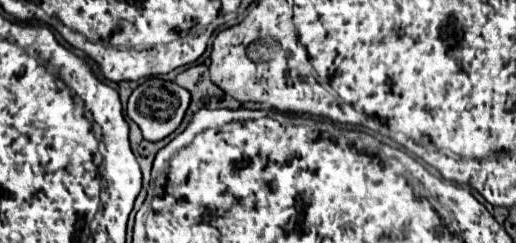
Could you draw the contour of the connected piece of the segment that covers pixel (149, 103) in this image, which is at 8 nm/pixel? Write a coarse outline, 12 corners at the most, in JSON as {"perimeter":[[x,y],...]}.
{"perimeter":[[148,78],[128,100],[128,116],[150,142],[182,122],[190,92]]}

